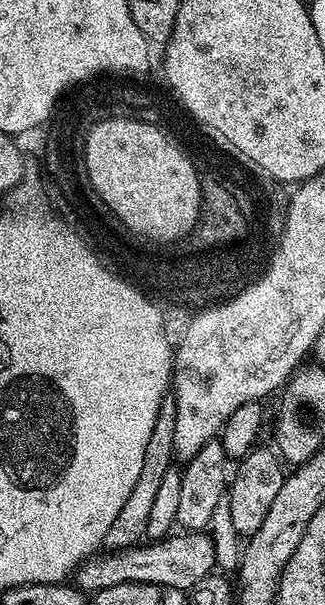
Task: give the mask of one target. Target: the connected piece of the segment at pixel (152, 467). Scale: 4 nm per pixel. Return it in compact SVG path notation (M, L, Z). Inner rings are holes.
M166 396L161 402L159 416L155 420L155 428L151 428L151 437L147 439L147 448L143 451L143 468L139 472L139 480L135 480L135 488L131 488L131 496L123 504L119 516L107 528L105 546L110 551L128 550L129 547L138 545L145 538L147 532L147 519L155 501L155 495L161 487L163 476L175 462L175 400Z

